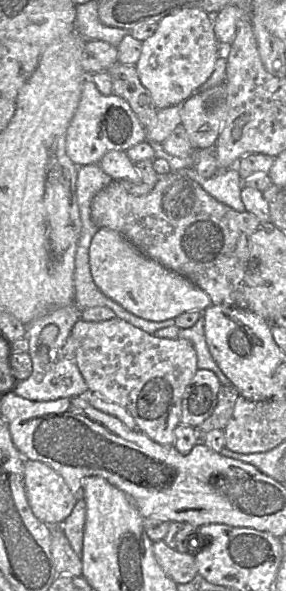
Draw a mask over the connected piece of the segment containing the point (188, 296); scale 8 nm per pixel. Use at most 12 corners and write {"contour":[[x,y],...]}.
{"contour":[[98,228],[89,247],[95,284],[148,321],[204,312],[210,297]]}

